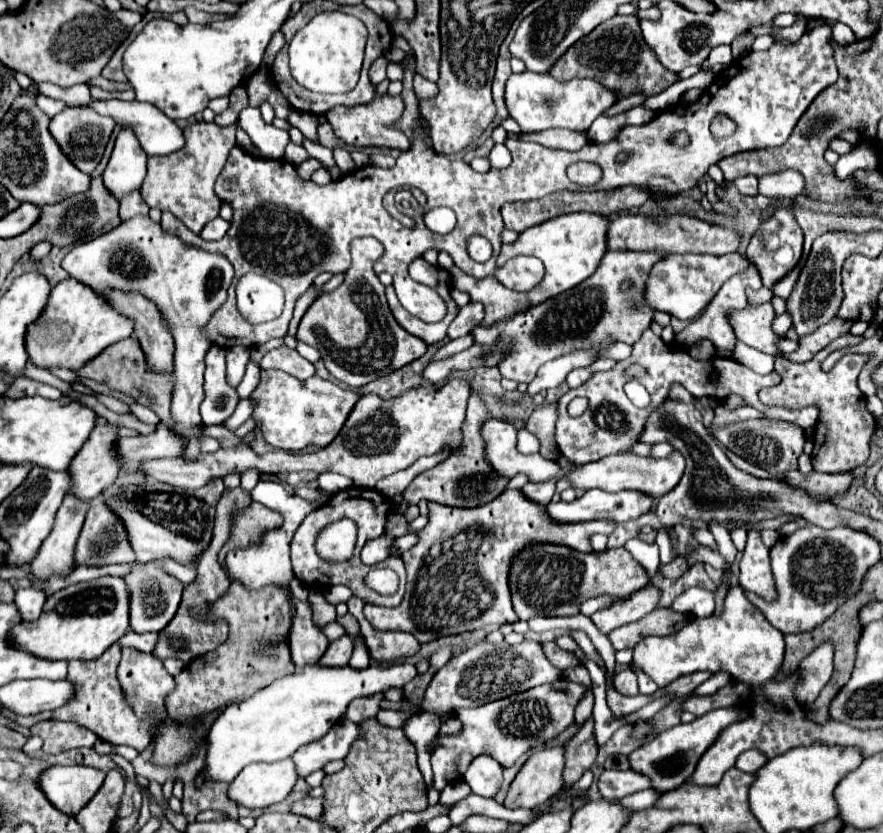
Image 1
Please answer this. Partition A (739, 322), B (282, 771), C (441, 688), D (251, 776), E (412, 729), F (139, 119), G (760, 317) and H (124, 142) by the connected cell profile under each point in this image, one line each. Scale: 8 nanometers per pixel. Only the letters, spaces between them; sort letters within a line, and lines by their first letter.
A G
B D
C
E
F
H

